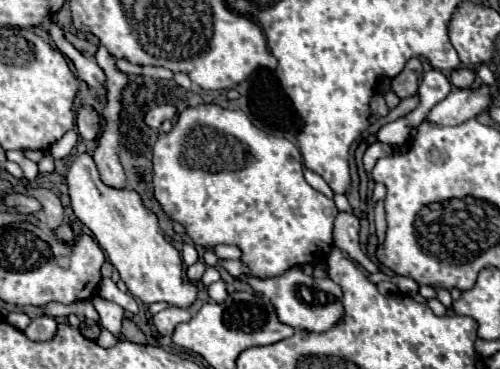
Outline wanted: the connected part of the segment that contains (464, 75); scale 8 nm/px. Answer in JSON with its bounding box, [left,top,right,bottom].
[450,68,476,88]

